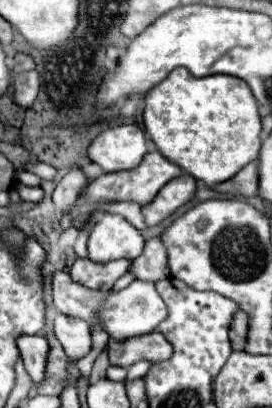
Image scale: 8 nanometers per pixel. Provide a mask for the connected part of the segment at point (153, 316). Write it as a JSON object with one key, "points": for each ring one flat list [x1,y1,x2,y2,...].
{"points":[[53,272,51,288,53,288,53,302,55,302,55,308,59,312,63,312,67,316,83,318,89,324,95,324,101,318,109,336,113,336,117,340,125,340,125,338,131,338,131,336,153,332,153,330,157,330,159,322,165,320,165,316,167,316,165,302,161,300,153,282,133,280,121,292,111,292,109,290,109,292,93,294,93,292,85,290,85,286,73,284,73,280,69,278,67,272]]}

